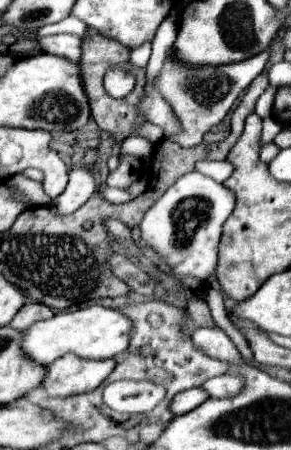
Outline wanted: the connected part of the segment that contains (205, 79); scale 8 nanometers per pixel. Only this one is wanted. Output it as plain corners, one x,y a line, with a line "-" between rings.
260,52
238,64
226,64
226,66
218,66
218,68
208,66
202,70
178,70
178,66
174,66
174,62
166,60
162,74
156,80
156,88
160,90
164,100
172,106
172,110
176,112
176,116
182,122
182,132
168,136
168,140
172,140
180,146
200,144
202,136
212,126
222,122
222,118
228,114
228,110
232,108
232,104
236,102
240,92
246,90
258,74
262,74
268,58
270,58
268,52

